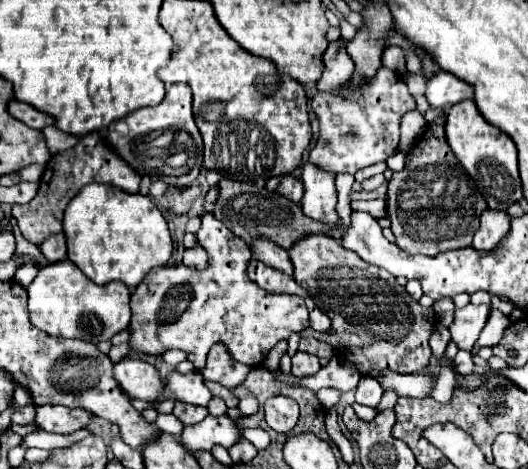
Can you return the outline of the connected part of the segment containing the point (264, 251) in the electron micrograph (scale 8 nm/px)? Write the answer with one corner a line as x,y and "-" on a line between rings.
256,237
256,241
252,241
250,249
252,249
256,261
262,261
282,273
292,275
292,271
294,271
292,261
288,257
288,251
280,249
280,245
272,245
272,241
264,241
264,237

